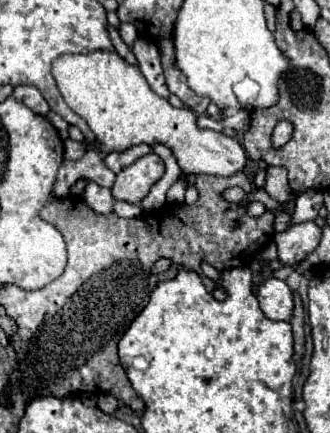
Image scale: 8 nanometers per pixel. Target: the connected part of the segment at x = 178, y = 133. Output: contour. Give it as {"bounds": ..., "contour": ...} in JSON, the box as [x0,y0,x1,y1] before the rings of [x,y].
{"bounds":[52,51,246,175],"contour":[[[92,51],[88,55],[60,55],[52,63],[52,77],[68,103],[80,115],[96,137],[98,149],[108,153],[122,153],[134,145],[166,145],[172,149],[182,173],[186,175],[234,175],[246,165],[246,151],[242,145],[212,129],[198,127],[194,111],[172,107],[164,97],[156,95],[146,77],[136,65],[126,63],[116,51]]]}

